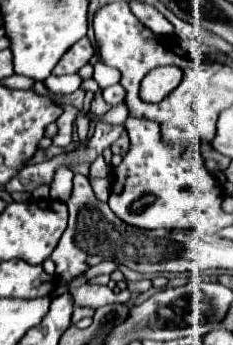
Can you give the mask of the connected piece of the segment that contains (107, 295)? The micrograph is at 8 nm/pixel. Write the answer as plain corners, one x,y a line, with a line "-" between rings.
82,284
80,288
72,290
76,306
90,306
90,308
100,308
106,304
124,304
130,298
128,289
122,290
120,294
112,292
108,286
88,286

